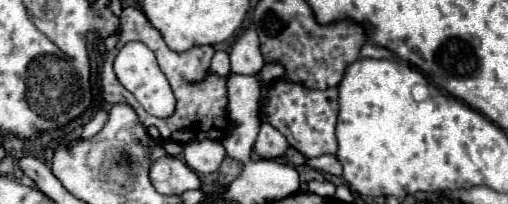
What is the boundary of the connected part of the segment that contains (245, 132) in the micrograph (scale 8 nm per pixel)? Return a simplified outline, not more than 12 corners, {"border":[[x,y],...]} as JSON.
{"border":[[283,67],[259,75],[227,75],[227,117],[221,139],[227,155],[247,163],[259,135],[261,81]]}

